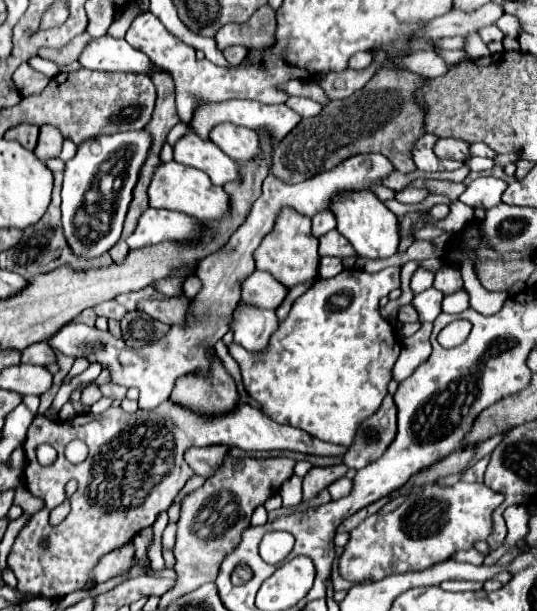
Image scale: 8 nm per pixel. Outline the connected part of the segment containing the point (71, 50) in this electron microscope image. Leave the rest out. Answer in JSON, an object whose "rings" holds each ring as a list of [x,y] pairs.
{"rings":[[[83,33],[83,35],[79,35],[79,37],[75,37],[65,49],[61,49],[61,51],[51,51],[51,49],[41,49],[39,51],[39,57],[45,57],[45,59],[51,59],[51,61],[55,61],[55,63],[59,63],[59,65],[69,65],[69,63],[73,63],[79,55],[81,55],[81,51],[83,51],[83,47],[87,45],[91,41],[91,37],[89,37],[89,33]]]}

